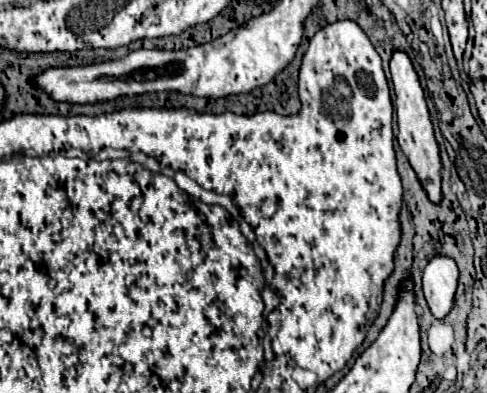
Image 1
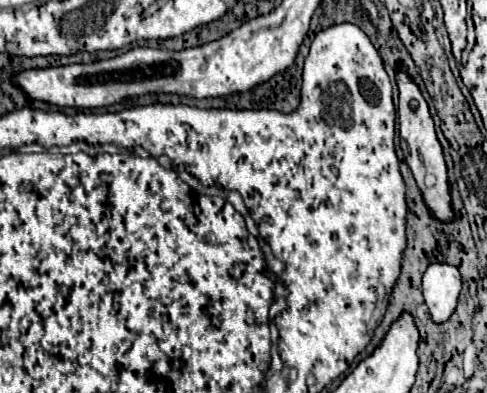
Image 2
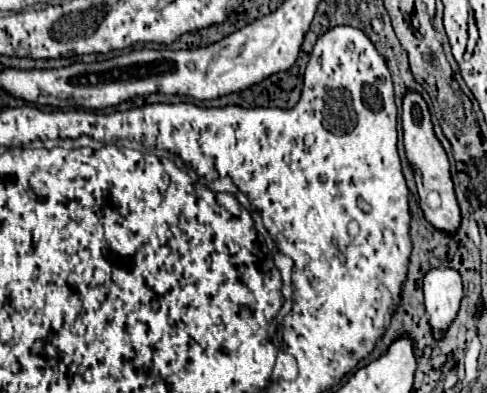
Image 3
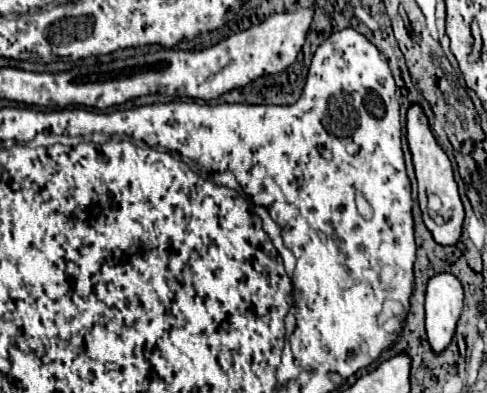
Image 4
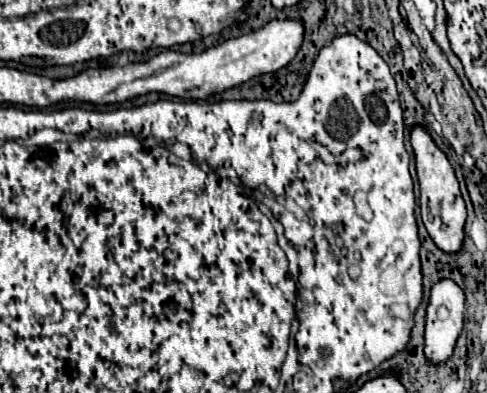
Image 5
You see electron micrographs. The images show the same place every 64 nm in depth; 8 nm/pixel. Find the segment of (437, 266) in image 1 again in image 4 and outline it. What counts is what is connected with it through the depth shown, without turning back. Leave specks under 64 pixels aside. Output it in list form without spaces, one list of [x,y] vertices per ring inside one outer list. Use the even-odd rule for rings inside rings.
[[[452,272],[434,274],[426,286],[426,334],[432,350],[442,352],[462,312],[462,284]]]

